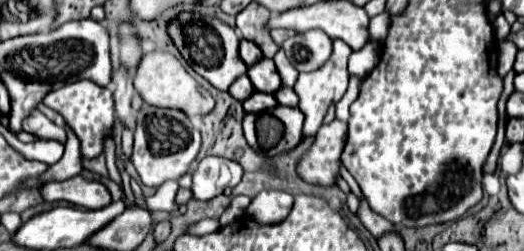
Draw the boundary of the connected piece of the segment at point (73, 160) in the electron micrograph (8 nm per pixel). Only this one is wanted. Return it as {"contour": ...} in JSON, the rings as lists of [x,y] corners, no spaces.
{"contour":[[[67,125],[65,127],[67,131],[67,143],[65,143],[65,153],[63,157],[49,167],[49,171],[39,177],[39,179],[29,179],[27,181],[27,187],[39,187],[43,185],[45,181],[61,181],[61,179],[69,179],[69,177],[75,177],[83,171],[81,167],[81,151],[79,151],[79,139],[77,135],[73,133],[73,129]]]}

